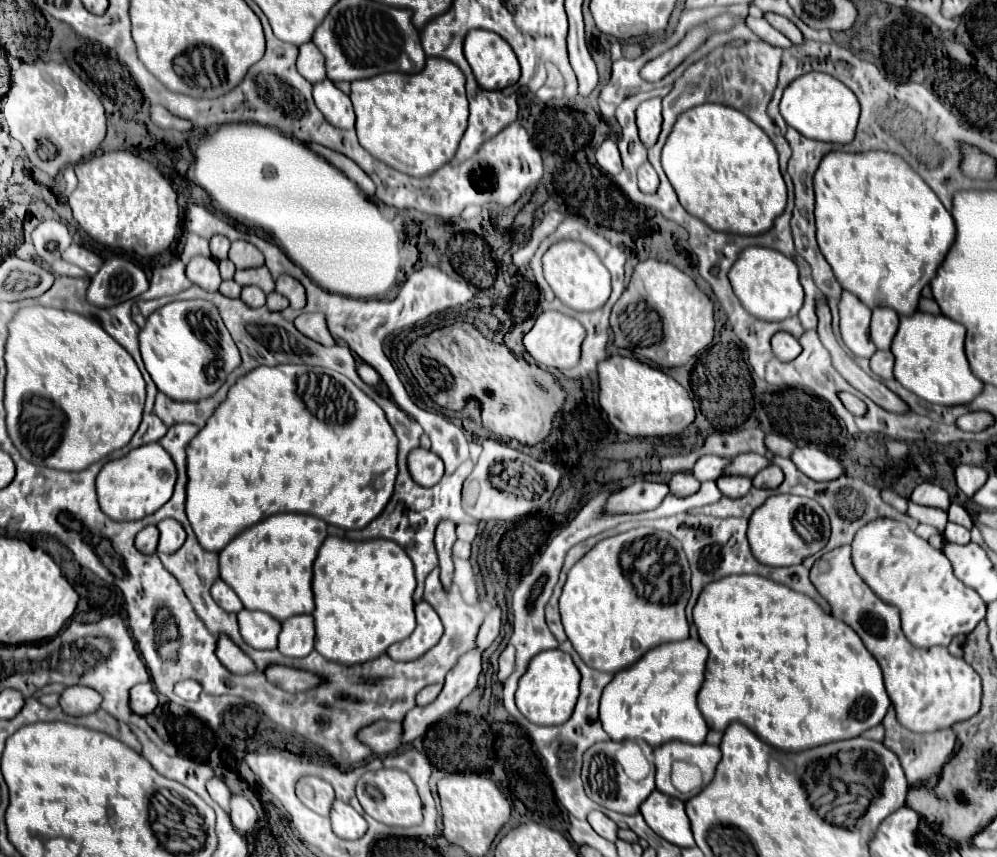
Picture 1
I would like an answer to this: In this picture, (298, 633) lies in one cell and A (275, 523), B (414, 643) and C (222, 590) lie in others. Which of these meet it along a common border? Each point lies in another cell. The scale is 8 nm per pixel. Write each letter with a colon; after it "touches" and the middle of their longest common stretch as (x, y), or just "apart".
A: touches (296, 615)
B: apart
C: apart

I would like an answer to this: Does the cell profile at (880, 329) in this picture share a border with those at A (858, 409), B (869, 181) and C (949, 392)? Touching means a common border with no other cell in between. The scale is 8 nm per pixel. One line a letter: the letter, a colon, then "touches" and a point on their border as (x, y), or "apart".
A: apart
B: touches (888, 308)
C: touches (896, 332)

